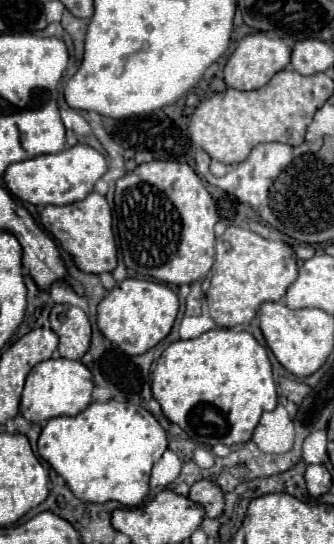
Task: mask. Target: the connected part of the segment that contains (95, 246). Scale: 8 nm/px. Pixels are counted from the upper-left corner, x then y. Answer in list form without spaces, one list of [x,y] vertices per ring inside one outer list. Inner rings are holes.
[[[91,192],[85,200],[67,204],[67,206],[45,206],[40,214],[40,225],[46,233],[51,235],[65,252],[69,252],[75,260],[75,266],[81,272],[101,274],[113,272],[117,266],[117,248],[113,240],[111,228],[111,208],[105,196]]]

